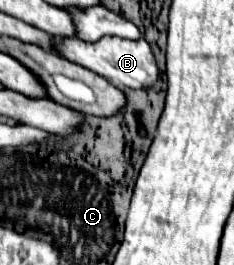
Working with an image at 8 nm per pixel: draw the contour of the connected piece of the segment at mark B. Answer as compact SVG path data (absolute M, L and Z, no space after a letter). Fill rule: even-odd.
M53 36L53 40L55 40L53 50L57 54L61 54L63 58L67 58L79 66L85 66L87 70L91 70L99 76L105 76L105 80L111 80L111 84L119 86L121 90L123 88L125 90L149 88L159 78L159 68L155 64L153 52L143 38L127 40L127 38L117 38L117 36L103 36L97 42L85 42L85 40L77 40L77 38Z

